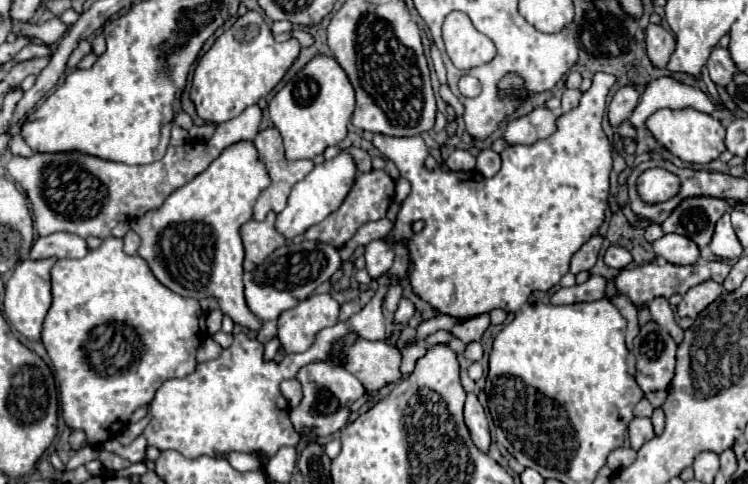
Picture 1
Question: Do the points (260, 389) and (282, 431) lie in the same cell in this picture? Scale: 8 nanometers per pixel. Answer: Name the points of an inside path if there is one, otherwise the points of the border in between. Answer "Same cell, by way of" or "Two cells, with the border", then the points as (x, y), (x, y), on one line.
Same cell, by way of (268, 413)

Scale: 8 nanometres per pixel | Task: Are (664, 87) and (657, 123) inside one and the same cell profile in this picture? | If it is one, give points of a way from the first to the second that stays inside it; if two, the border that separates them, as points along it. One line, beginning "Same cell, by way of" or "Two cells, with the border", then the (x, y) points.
Two cells, with the border (645, 127), (646, 120), (658, 110), (663, 110), (664, 108), (693, 108), (700, 112), (711, 114), (713, 117), (721, 120), (721, 123), (726, 124)

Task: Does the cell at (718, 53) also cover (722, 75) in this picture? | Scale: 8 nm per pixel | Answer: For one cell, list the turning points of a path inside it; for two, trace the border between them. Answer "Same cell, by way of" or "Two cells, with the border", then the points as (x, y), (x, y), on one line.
Same cell, by way of (729, 70)

